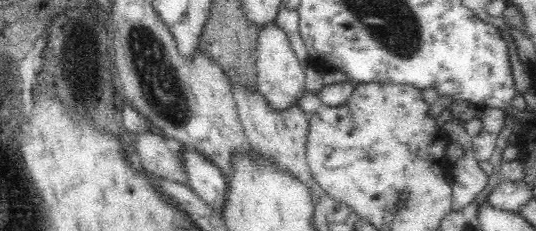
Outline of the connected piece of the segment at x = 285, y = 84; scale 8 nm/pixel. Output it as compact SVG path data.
M271 22L271 24L261 26L259 30L256 53L256 90L269 103L271 109L282 112L298 105L301 97L306 94L304 67L299 63L299 59L297 59L291 45L289 45L289 39L279 29L279 26Z

